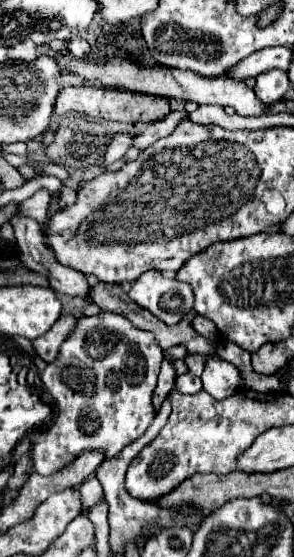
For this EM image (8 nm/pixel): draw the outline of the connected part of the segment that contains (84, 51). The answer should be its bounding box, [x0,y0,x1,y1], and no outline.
[66,38,92,58]

